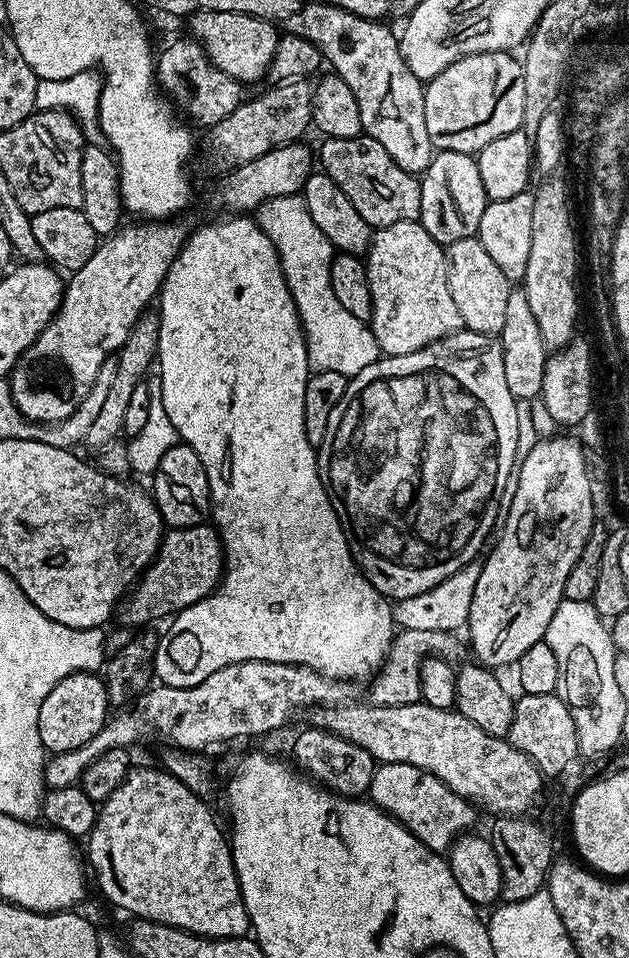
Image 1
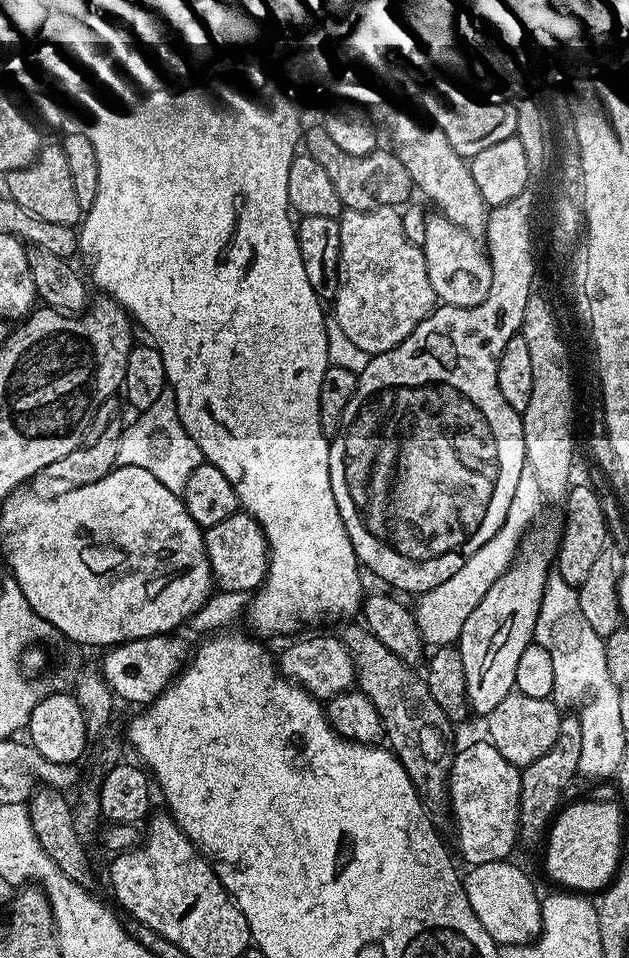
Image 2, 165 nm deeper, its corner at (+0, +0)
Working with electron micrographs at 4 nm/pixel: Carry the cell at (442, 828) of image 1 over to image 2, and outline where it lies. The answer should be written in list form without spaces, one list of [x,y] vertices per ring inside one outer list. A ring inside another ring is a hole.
[[[487,739],[457,751],[448,779],[448,804],[465,865],[498,862],[513,855],[520,834],[520,773]]]

